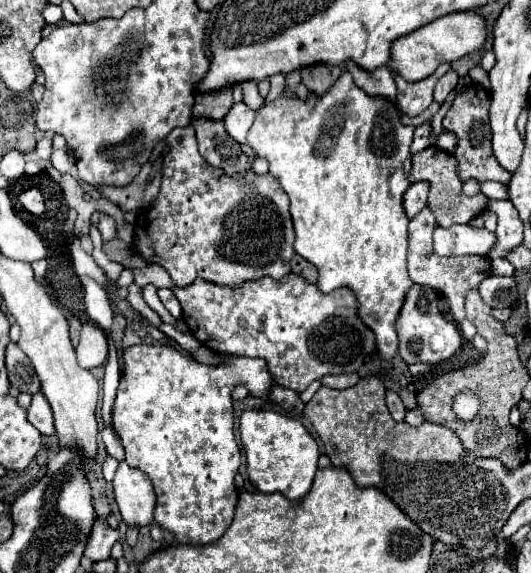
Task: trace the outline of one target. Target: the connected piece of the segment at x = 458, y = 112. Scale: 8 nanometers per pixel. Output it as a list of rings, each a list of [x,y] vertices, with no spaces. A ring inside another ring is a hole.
[[[473,85],[467,91],[463,91],[461,95],[455,97],[455,101],[451,103],[451,107],[449,107],[449,111],[443,119],[443,129],[453,131],[459,139],[457,151],[453,155],[459,161],[459,175],[461,175],[463,181],[477,179],[479,183],[499,181],[499,183],[507,185],[511,181],[511,173],[499,165],[499,161],[497,161],[497,157],[493,155],[493,149],[491,149],[489,107],[491,107],[489,93],[485,89],[481,89],[479,85]]]

